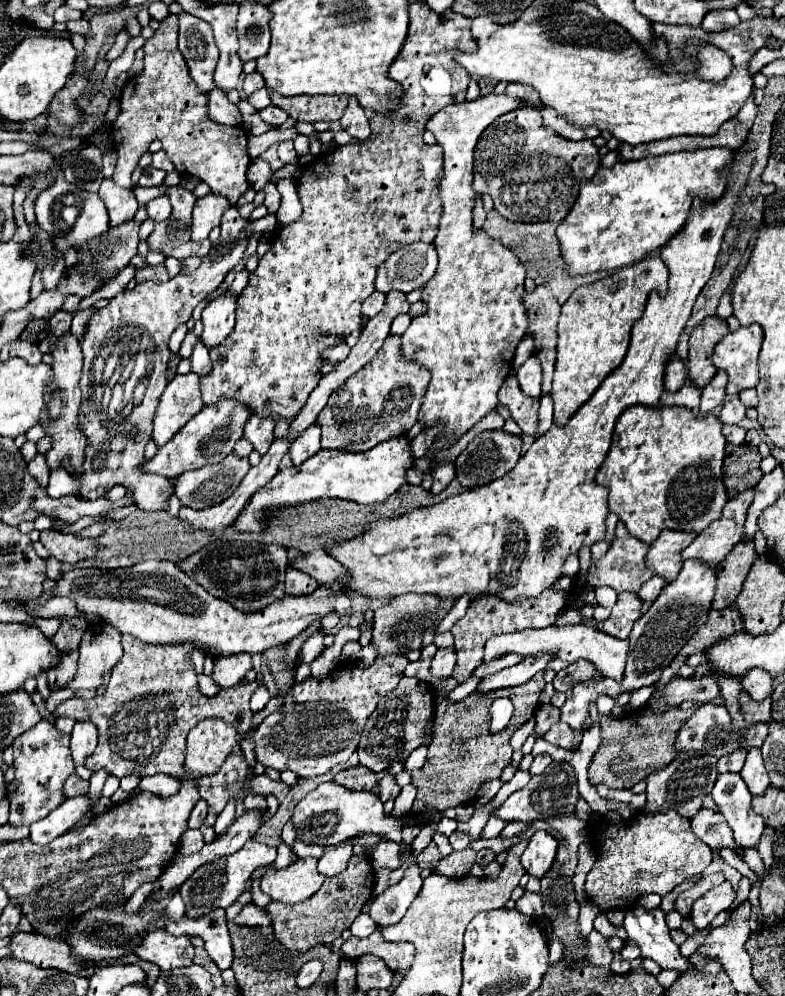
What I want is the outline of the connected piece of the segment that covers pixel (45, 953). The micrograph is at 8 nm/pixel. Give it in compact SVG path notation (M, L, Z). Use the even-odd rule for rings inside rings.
M38 931L30 933L14 933L10 939L10 959L28 961L44 969L60 969L78 973L82 977L90 977L96 969L76 969L76 961L72 961L68 953L68 945L62 945L60 939L44 937Z

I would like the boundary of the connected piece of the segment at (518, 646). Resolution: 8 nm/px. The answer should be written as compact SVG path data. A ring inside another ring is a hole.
M566 625L566 627L544 627L544 629L522 629L516 633L504 633L504 635L494 635L486 641L484 647L484 661L482 663L490 663L494 659L500 659L502 655L508 653L518 653L522 657L528 655L542 655L542 653L550 653L552 659L560 659L566 663L572 663L576 659L588 659L596 665L596 669L612 679L620 679L624 673L624 661L626 661L626 651L628 651L628 641L624 639L614 639L608 633L602 633L594 627L588 625Z

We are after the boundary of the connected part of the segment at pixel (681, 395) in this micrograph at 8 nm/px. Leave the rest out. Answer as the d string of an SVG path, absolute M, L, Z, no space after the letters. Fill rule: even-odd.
M684 385L682 389L678 389L676 393L670 393L670 391L664 391L664 395L660 397L662 399L662 405L684 405L688 409L692 407L698 407L700 403L701 390L694 385Z

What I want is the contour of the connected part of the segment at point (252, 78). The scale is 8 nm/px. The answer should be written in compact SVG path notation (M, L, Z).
M250 73L250 75L246 75L246 79L244 79L244 93L246 95L252 95L256 89L260 89L260 87L264 87L264 79L260 77L260 73Z

